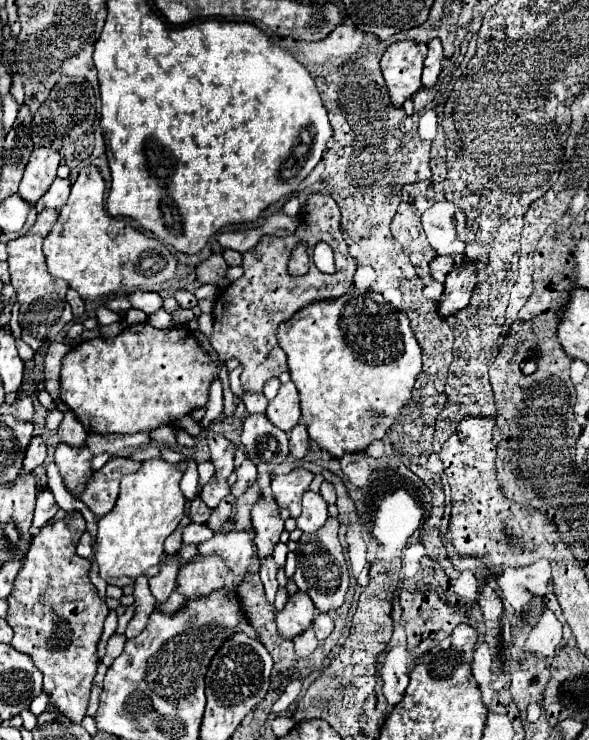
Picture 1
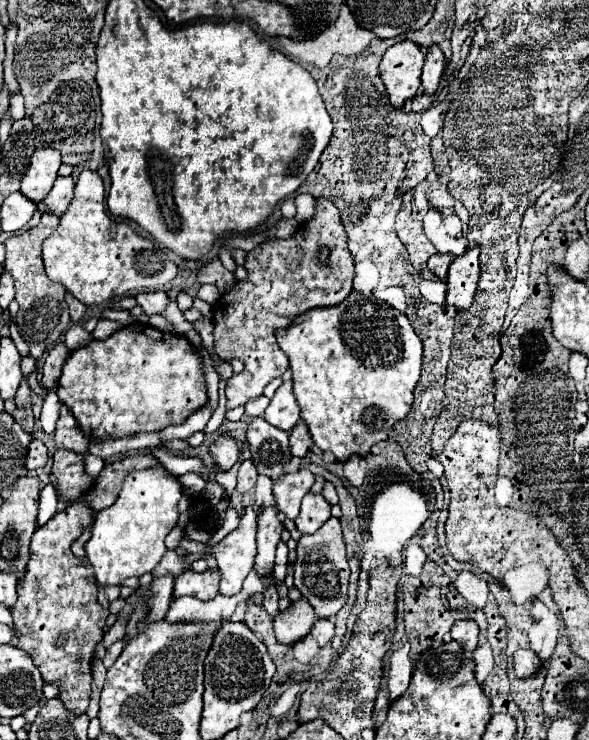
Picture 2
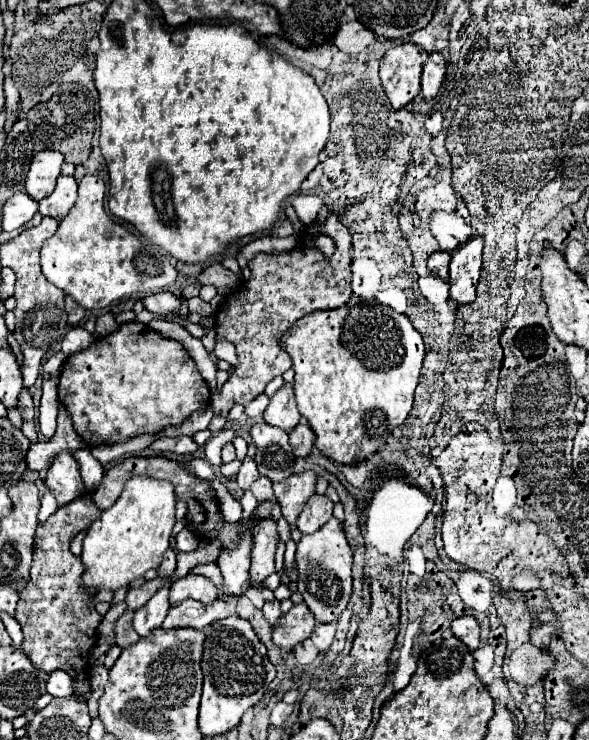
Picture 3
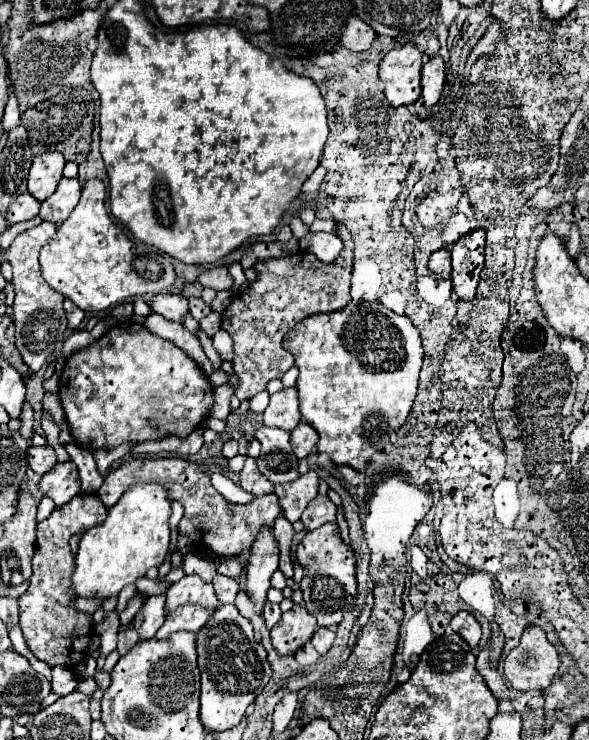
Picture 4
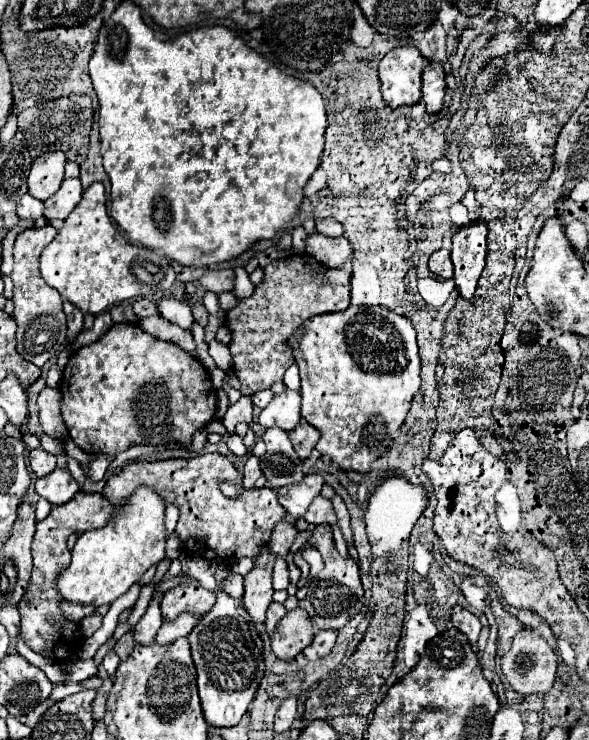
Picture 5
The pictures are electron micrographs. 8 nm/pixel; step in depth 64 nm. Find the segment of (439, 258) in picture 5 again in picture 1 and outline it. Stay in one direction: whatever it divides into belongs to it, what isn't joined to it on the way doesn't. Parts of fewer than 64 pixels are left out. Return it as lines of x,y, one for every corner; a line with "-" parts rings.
436,256
432,262
430,262
430,276
436,280
436,282
444,282
448,272
454,268
454,260
452,256

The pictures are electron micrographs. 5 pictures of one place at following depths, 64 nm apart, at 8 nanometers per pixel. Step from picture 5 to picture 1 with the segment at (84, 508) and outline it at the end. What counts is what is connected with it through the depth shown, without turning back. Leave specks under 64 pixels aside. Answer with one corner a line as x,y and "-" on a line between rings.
72,512
66,520
40,528
14,580
6,616
14,630
12,646
30,656
34,666
44,674
44,692
50,698
48,708
56,708
72,724
80,724
86,714
90,686
100,662
96,650
104,618
108,616
108,606
88,578
90,560
76,554
76,544
84,532
86,524
80,512

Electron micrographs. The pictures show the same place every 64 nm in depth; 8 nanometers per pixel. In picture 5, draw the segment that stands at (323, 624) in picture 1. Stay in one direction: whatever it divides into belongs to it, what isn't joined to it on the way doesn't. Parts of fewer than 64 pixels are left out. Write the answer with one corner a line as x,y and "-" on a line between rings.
318,630
312,640
312,646
318,652
318,656
328,656
334,644
336,644
336,630

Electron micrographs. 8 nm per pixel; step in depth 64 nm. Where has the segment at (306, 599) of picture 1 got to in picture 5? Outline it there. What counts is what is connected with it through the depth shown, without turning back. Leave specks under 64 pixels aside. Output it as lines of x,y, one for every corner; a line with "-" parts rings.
296,608
292,612
286,612
286,616
280,620
272,634
272,652
280,660
294,660
296,654
300,654
314,638
314,626
310,616

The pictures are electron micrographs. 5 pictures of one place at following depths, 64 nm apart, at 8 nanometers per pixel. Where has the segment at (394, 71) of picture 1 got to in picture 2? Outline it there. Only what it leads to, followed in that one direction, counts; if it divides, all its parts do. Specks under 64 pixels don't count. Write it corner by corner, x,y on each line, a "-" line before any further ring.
410,40
398,42
386,50
380,62
380,78
386,84
394,108
402,108
406,100
418,94
422,64
424,52

